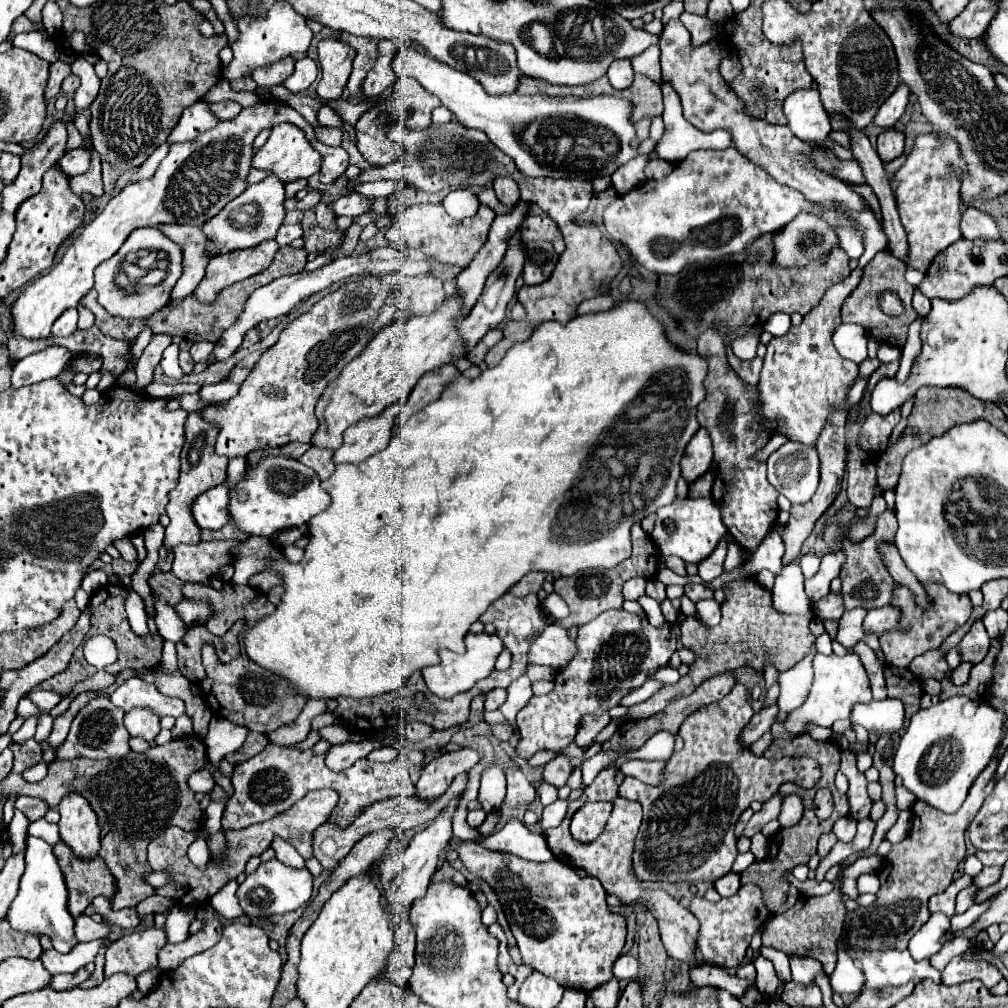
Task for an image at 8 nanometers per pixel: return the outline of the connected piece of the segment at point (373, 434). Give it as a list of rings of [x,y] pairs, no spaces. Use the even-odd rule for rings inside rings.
[[[395,404],[385,408],[381,416],[373,416],[367,420],[359,420],[343,434],[343,446],[335,450],[335,464],[351,462],[357,464],[367,456],[383,450],[391,438],[391,430],[395,424]]]

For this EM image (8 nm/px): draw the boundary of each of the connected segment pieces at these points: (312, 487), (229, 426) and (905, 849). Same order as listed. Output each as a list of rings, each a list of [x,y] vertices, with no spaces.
[[[267,456],[257,466],[249,466],[241,480],[229,488],[229,518],[233,526],[249,536],[273,536],[285,528],[307,524],[315,514],[323,512],[331,502],[329,494],[319,486],[319,476],[289,456]]]
[[[397,272],[365,276],[327,294],[281,332],[279,342],[261,356],[235,398],[223,402],[223,406],[209,406],[203,410],[205,420],[219,424],[215,452],[235,458],[247,456],[257,448],[309,442],[317,430],[315,404],[325,386],[339,376],[341,368],[359,356],[369,340],[389,322],[431,314],[445,298],[447,294],[441,278],[401,278]]]
[[[991,760],[991,764],[973,782],[967,800],[955,814],[939,812],[925,800],[917,800],[913,804],[915,824],[911,822],[911,830],[905,840],[891,846],[889,854],[885,856],[877,872],[881,880],[881,888],[875,894],[877,900],[871,906],[859,906],[857,910],[847,912],[841,938],[849,952],[855,948],[863,948],[863,944],[879,944],[879,942],[883,944],[883,948],[907,950],[907,944],[913,938],[913,934],[929,920],[929,906],[927,906],[929,898],[933,894],[945,892],[945,888],[953,880],[953,872],[965,858],[965,830],[977,816],[985,798],[991,794],[995,786],[993,782],[995,770],[997,762]]]

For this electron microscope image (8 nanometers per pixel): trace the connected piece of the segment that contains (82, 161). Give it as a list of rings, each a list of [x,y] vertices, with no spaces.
[[[83,148],[67,150],[65,156],[59,160],[59,166],[67,176],[83,174],[89,168],[89,152],[85,152]]]

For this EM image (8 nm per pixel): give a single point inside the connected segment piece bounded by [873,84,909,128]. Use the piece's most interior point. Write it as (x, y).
(895, 106)

